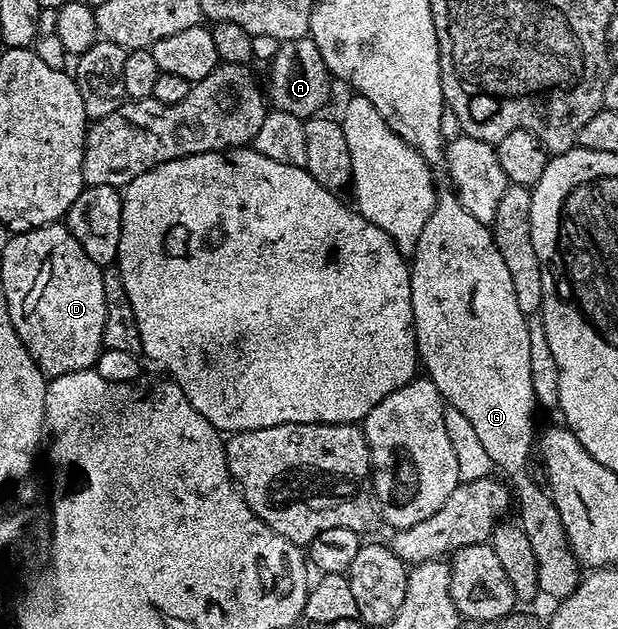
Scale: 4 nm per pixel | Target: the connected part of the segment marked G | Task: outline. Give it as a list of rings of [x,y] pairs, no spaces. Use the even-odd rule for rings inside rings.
[[[448,192],[448,195],[441,197],[437,201],[430,212],[429,219],[426,220],[422,234],[418,236],[415,249],[410,254],[410,288],[412,289],[412,322],[416,325],[416,353],[419,361],[426,369],[427,377],[438,388],[440,397],[444,399],[449,407],[452,406],[472,425],[472,434],[476,437],[478,445],[484,449],[484,454],[497,466],[500,470],[512,474],[511,489],[514,491],[514,510],[520,513],[518,524],[526,532],[526,536],[530,540],[530,544],[534,548],[534,560],[538,564],[538,584],[540,585],[540,594],[556,598],[555,600],[563,600],[569,598],[574,592],[576,585],[580,583],[582,577],[582,567],[576,561],[574,552],[568,543],[568,537],[564,531],[562,524],[562,516],[558,516],[558,508],[552,503],[551,493],[543,485],[540,486],[528,474],[523,474],[523,470],[528,466],[528,457],[534,454],[534,439],[537,437],[536,430],[536,410],[538,411],[538,403],[534,396],[534,380],[530,380],[530,332],[528,331],[528,318],[522,312],[522,308],[518,308],[518,300],[514,297],[514,280],[510,280],[510,271],[506,269],[506,260],[502,260],[502,252],[498,252],[496,247],[496,239],[489,227],[482,225],[478,220],[474,220],[474,216],[470,216],[470,212],[466,212],[466,208],[462,208],[462,204],[456,198],[455,193]]]

